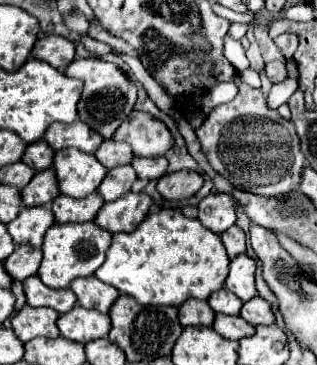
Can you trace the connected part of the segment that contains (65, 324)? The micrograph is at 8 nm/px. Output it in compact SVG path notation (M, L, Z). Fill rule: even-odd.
M76 305L76 309L60 315L56 325L58 325L62 337L86 345L88 341L108 335L110 317L100 311L92 311L92 309L84 309L84 307Z

